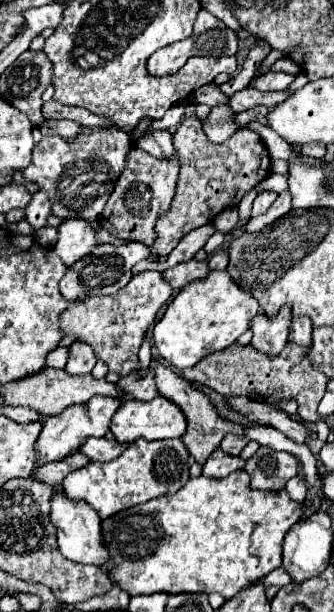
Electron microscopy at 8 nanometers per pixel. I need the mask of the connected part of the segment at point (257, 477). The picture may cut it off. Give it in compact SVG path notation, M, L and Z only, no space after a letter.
M260 447L248 461L246 473L250 475L252 489L280 491L286 481L298 473L298 459L286 451L272 451L268 447Z

